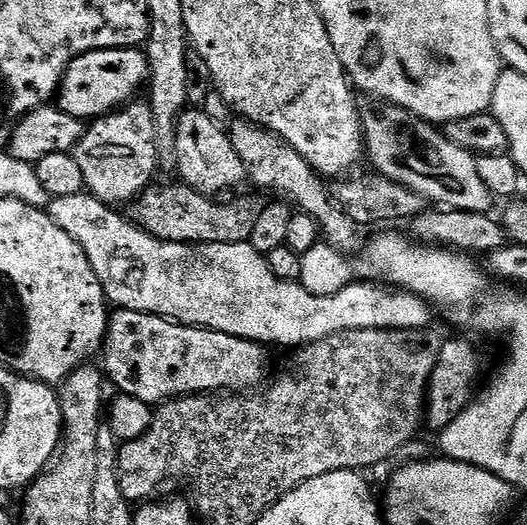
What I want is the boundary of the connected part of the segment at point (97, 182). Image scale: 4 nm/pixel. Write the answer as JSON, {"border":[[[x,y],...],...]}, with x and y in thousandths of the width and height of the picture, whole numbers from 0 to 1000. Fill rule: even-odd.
{"border":[[[178,230],[165,236],[140,293],[156,322],[165,370],[207,390],[249,389],[268,364],[281,362],[300,305],[298,276],[285,272],[285,265],[182,265]]]}

